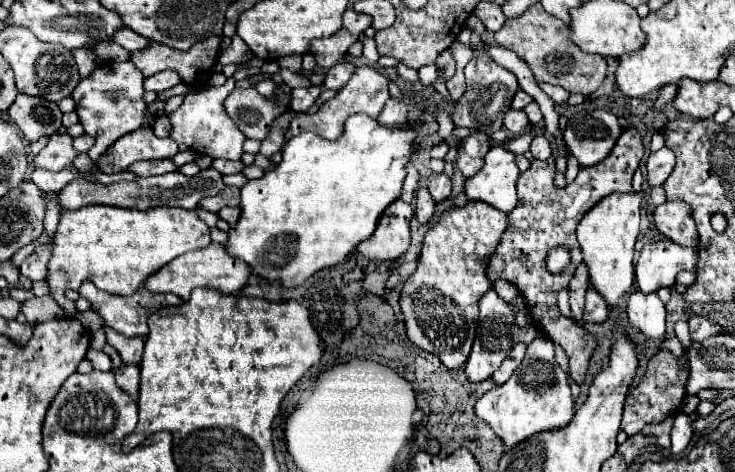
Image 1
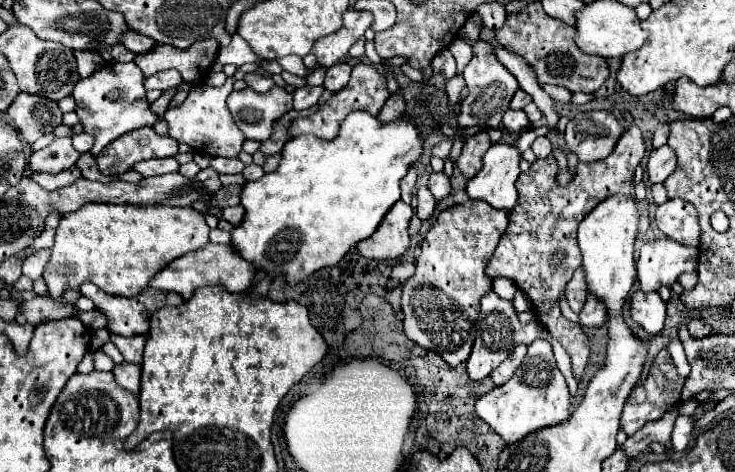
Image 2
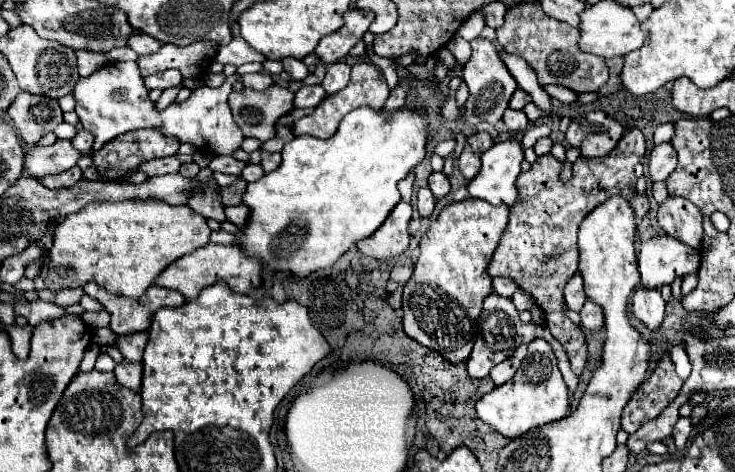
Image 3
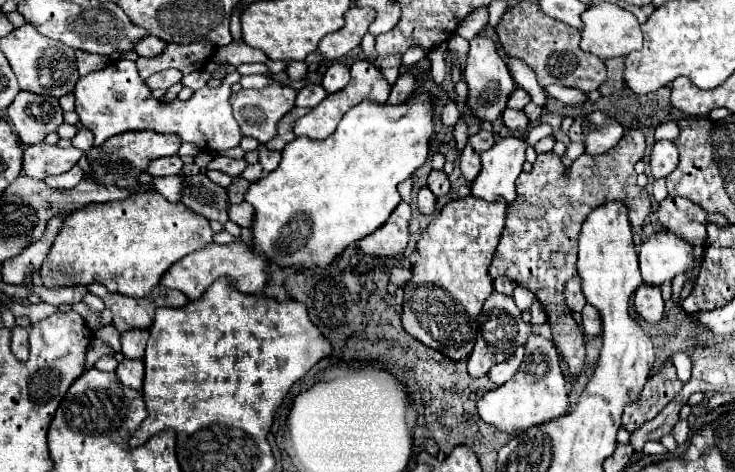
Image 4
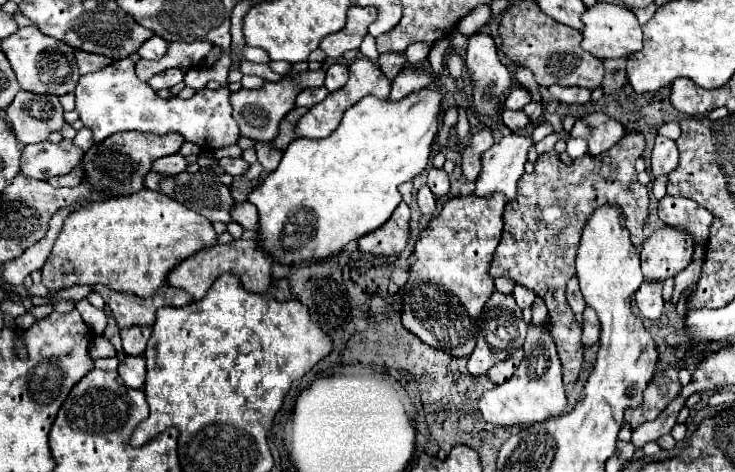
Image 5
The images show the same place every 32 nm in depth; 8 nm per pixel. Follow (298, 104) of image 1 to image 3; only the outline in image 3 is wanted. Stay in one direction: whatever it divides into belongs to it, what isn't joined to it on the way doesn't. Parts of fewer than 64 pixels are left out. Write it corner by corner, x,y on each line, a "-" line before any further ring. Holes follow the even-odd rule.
314,84
314,86
302,86
298,92
296,92
296,98
294,98
294,106
296,108
314,108
322,102
324,98
324,88
320,84

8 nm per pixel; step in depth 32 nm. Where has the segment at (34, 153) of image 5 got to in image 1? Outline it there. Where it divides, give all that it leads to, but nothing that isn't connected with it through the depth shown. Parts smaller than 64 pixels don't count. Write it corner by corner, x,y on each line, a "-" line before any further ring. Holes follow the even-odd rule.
52,134
48,146
40,150
32,162
34,168
46,168
52,172
58,172
72,164
72,160
78,156
78,152
72,146
72,136
68,134

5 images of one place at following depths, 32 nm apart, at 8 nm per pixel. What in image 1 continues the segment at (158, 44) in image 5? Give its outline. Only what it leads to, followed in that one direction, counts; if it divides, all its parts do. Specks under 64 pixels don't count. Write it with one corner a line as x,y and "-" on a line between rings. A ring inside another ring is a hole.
120,28
120,32
116,32
116,36
114,36
114,42
120,44
120,46
124,46
124,48
130,50
130,52
144,50
144,48
150,46
150,40
146,40
144,36
136,34
136,32
130,30
130,28

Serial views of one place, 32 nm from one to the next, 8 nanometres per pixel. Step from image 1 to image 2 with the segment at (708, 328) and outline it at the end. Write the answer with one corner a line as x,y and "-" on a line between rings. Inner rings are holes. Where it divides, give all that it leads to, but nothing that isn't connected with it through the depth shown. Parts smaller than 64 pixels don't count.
692,320
692,322
688,324
688,330
690,330
690,334
696,336
696,338
710,336
710,332
712,332
712,328
710,328
708,324
704,324
702,320

